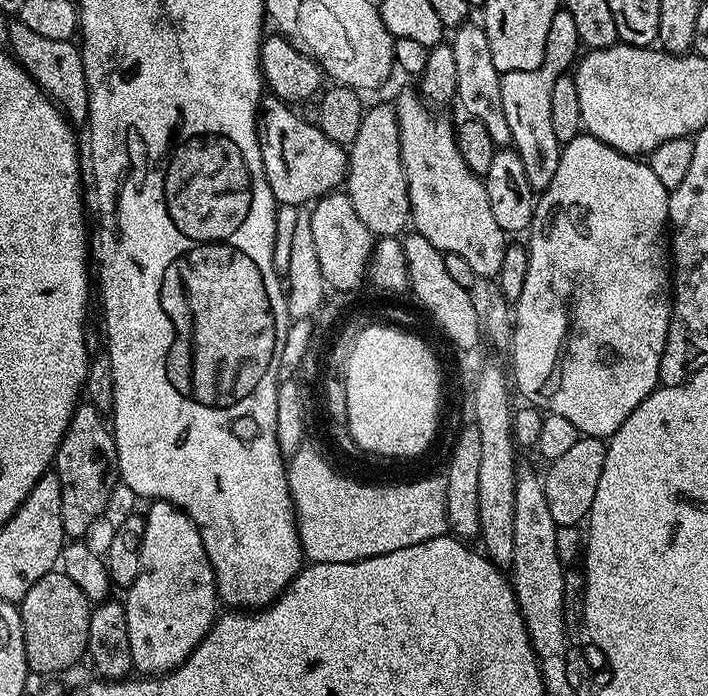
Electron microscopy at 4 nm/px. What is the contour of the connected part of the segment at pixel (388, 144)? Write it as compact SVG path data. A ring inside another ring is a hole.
M391 103L376 104L365 111L362 126L358 126L358 138L347 145L348 174L346 177L346 191L358 218L362 218L366 230L370 230L373 237L400 236L409 227L412 211L410 210L410 194L406 174L402 166L402 150L400 149L400 131L396 109Z

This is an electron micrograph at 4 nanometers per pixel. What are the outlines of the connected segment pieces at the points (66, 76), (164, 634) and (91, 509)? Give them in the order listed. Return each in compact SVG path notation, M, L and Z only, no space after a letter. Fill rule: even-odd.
M19 18L8 21L8 43L11 55L28 71L32 81L51 98L53 104L68 117L73 125L83 125L88 119L88 87L86 66L82 66L79 43L62 38L46 38L30 30Z
M153 500L143 513L144 533L140 539L140 573L126 589L122 603L126 610L126 630L130 630L130 658L133 669L144 676L163 676L174 671L196 649L204 635L216 623L218 597L216 579L202 546L202 534L196 524L181 508L175 508L165 500Z
M77 403L56 452L54 471L62 486L62 526L68 538L84 538L108 504L108 487L116 468L116 438L109 421L93 404Z

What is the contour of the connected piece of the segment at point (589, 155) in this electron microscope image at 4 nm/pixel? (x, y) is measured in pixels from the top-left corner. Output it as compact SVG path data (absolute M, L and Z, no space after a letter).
M581 134L568 144L563 145L558 158L558 170L550 181L550 186L539 193L536 202L536 215L526 249L528 251L528 269L522 285L521 297L514 303L514 323L511 325L510 351L512 350L512 372L514 388L525 396L531 407L545 413L562 414L585 436L610 438L634 414L634 410L660 384L660 363L662 350L666 346L668 327L672 321L672 298L674 295L674 276L670 271L670 225L668 222L669 189L658 182L654 170L643 159L627 156L598 138Z

